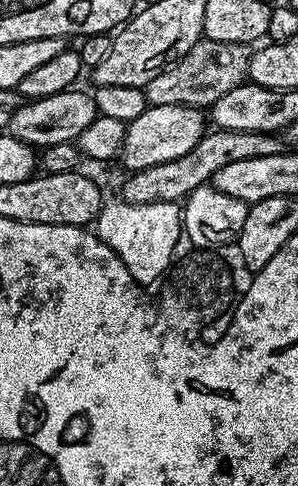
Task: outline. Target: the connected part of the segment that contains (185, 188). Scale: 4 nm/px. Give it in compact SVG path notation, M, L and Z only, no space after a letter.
M214 128L206 132L205 136L199 139L199 143L195 143L195 147L187 151L187 155L179 155L179 159L171 159L167 163L155 163L155 167L130 172L125 186L119 193L131 204L159 203L160 201L181 203L200 185L212 182L219 167L227 167L227 163L236 163L238 159L263 159L267 155L282 152L282 149L282 138L272 133Z

